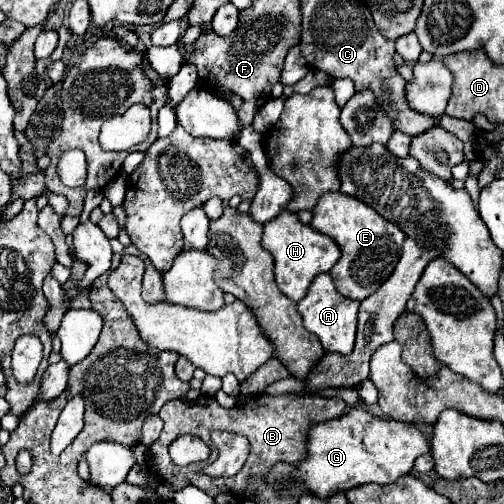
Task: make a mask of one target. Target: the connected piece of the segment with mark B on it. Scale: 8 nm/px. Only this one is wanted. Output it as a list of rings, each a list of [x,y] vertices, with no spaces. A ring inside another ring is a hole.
[[[258,394],[246,400],[246,406],[234,406],[230,410],[222,408],[212,396],[198,396],[194,402],[184,404],[184,400],[172,400],[164,404],[160,410],[160,418],[164,420],[164,430],[160,438],[150,446],[148,454],[148,468],[152,472],[158,472],[158,478],[164,482],[170,482],[174,490],[180,490],[188,484],[204,490],[210,496],[216,496],[220,492],[244,492],[250,484],[250,480],[262,480],[268,476],[268,470],[272,470],[278,462],[290,462],[298,464],[302,462],[308,452],[306,452],[306,442],[308,442],[308,430],[312,424],[320,424],[332,418],[342,416],[346,410],[346,402],[340,398],[322,398],[322,396],[268,396],[268,394]],[[212,430],[224,430],[224,432],[234,432],[242,434],[250,442],[250,454],[240,470],[232,478],[214,478],[206,476],[200,468],[176,468],[170,462],[168,456],[168,446],[178,434],[192,434],[200,436],[204,442],[210,444],[210,432]]]

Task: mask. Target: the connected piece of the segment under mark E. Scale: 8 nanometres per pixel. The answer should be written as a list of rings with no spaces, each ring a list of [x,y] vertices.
[[[328,192],[318,200],[314,208],[314,230],[334,238],[340,246],[342,258],[330,270],[330,276],[338,292],[352,300],[368,298],[392,274],[406,238],[396,224],[384,220],[374,208],[342,192]]]

